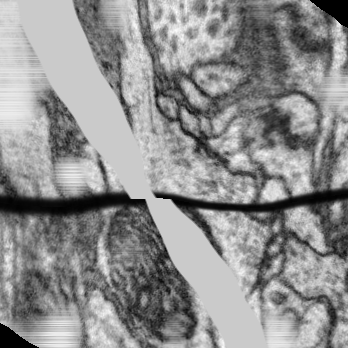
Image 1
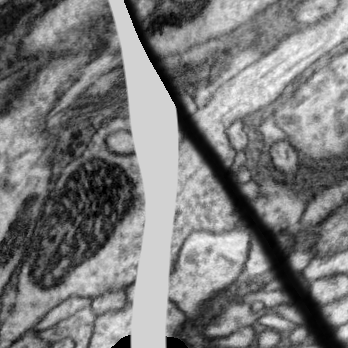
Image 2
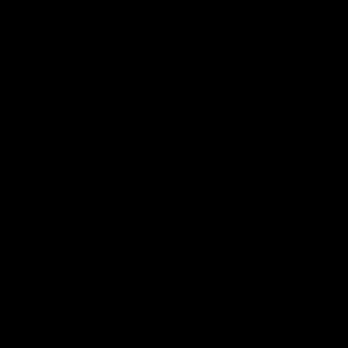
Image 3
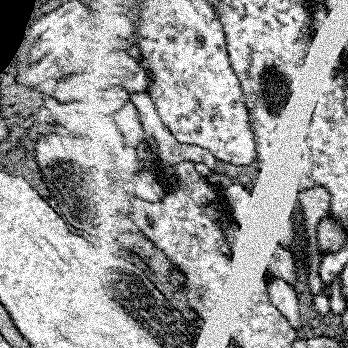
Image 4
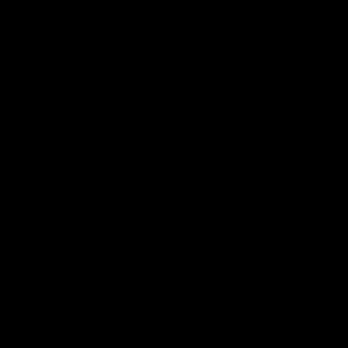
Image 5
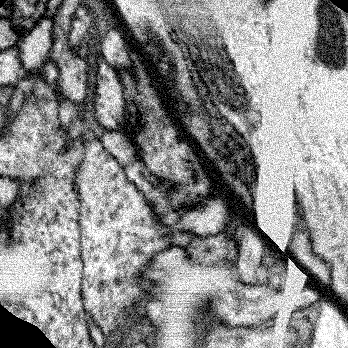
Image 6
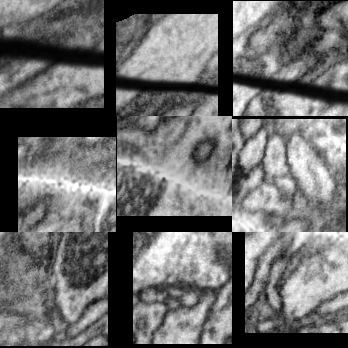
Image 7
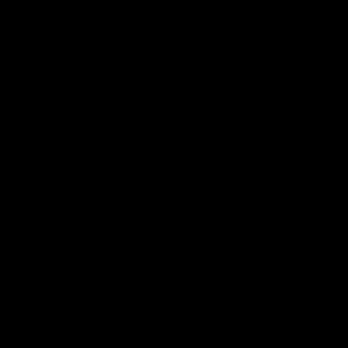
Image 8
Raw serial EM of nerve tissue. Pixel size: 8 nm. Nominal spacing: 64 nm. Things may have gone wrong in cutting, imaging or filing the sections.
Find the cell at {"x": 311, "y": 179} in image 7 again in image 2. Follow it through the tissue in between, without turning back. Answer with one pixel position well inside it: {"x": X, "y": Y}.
{"x": 286, "y": 159}

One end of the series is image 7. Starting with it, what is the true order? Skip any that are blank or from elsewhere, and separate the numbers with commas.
7, 1, 2, 6, 4

